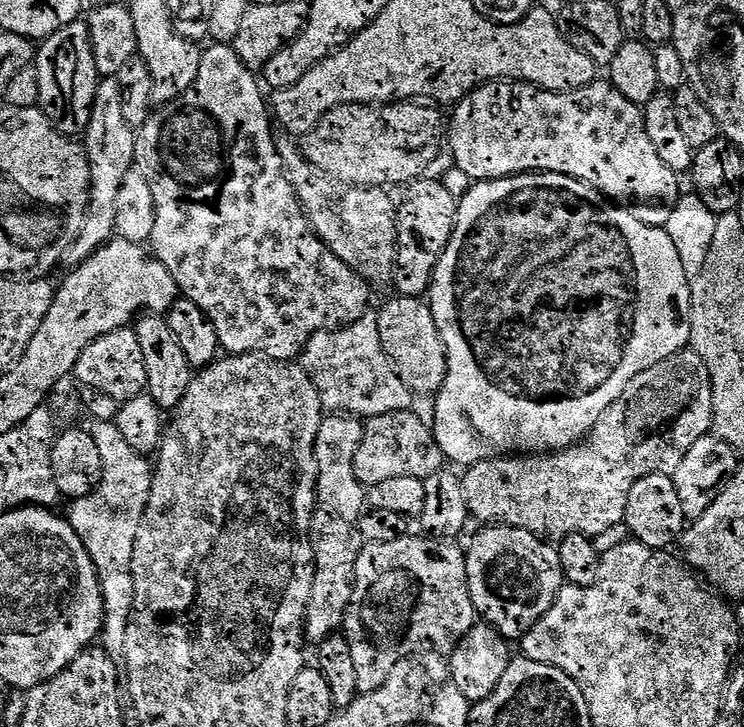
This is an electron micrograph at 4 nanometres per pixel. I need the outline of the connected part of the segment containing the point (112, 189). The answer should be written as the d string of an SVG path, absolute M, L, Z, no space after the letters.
M116 78L101 79L96 88L94 106L90 114L90 126L82 137L84 153L88 155L90 166L90 194L86 218L82 222L82 230L78 230L78 238L70 246L66 246L66 254L62 254L59 267L70 273L86 258L94 255L103 244L116 236L114 214L118 214L118 190L122 190L122 178L133 171L136 162L136 133L126 122L123 113L123 92Z

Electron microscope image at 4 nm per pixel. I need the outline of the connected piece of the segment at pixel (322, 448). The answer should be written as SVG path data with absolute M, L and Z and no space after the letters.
M328 414L318 426L316 439L316 461L318 462L318 482L316 483L316 499L319 507L330 514L338 514L338 518L346 518L346 522L356 524L366 512L366 488L358 482L354 474L354 454L358 452L358 442L362 442L364 425L355 416L347 414Z

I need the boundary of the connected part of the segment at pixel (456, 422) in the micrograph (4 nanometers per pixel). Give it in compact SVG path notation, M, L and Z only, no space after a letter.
M524 172L521 176L507 176L501 180L482 180L471 187L465 196L459 197L456 225L438 262L430 289L434 320L448 355L446 380L434 396L434 431L445 461L452 463L453 460L463 466L506 455L547 454L569 448L588 435L610 402L630 386L635 376L662 362L662 358L670 358L670 354L687 349L692 339L692 285L682 268L677 247L664 228L638 222L634 214L612 203L583 180L553 172Z

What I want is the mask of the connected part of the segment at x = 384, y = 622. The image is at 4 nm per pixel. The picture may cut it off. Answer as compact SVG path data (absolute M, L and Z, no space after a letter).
M407 534L400 536L396 541L376 543L365 543L363 550L360 551L360 557L356 563L356 585L352 587L352 597L348 613L344 616L344 626L342 635L350 642L350 654L354 657L354 670L358 673L358 690L362 692L373 692L378 690L390 678L394 666L402 658L421 650L438 652L441 654L451 654L458 646L459 642L467 632L478 624L478 617L474 610L474 602L470 602L470 590L468 589L468 579L466 578L466 552L463 547L459 548L458 543L449 542L447 539L433 538L427 534Z

